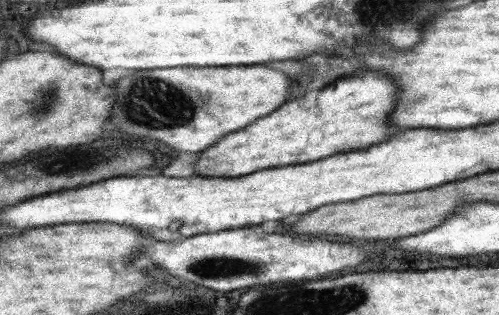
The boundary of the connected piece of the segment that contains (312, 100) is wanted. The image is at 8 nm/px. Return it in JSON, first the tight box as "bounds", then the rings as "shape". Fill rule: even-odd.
{"bounds":[194,69,400,177],"shape":[[[356,69],[352,73],[354,77],[338,79],[332,85],[326,85],[318,91],[308,91],[300,99],[284,102],[284,109],[280,107],[272,115],[264,119],[256,119],[256,123],[250,123],[244,127],[244,131],[234,131],[232,135],[226,135],[213,143],[214,147],[208,147],[208,151],[202,151],[195,161],[194,169],[200,175],[212,175],[212,177],[240,177],[248,175],[260,169],[268,167],[284,167],[284,165],[298,165],[303,163],[318,162],[319,159],[328,158],[331,155],[344,153],[344,151],[356,151],[386,141],[390,135],[400,129],[392,129],[390,125],[390,113],[396,103],[396,85],[392,79],[378,71],[368,69]]]}

